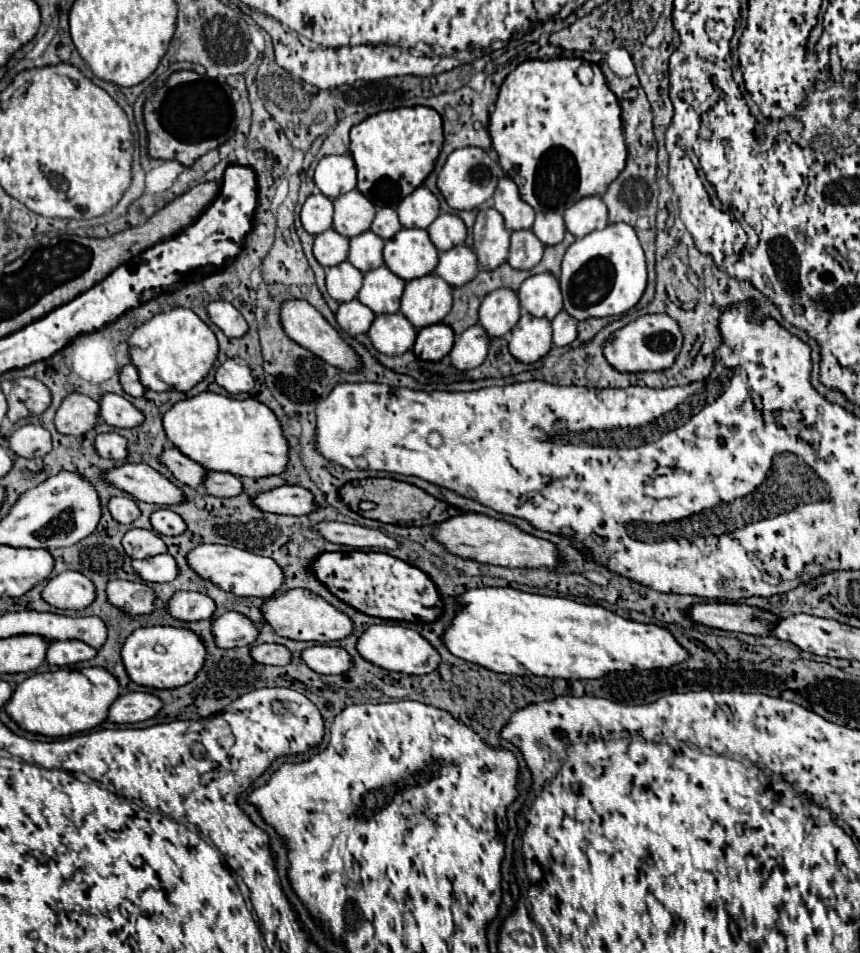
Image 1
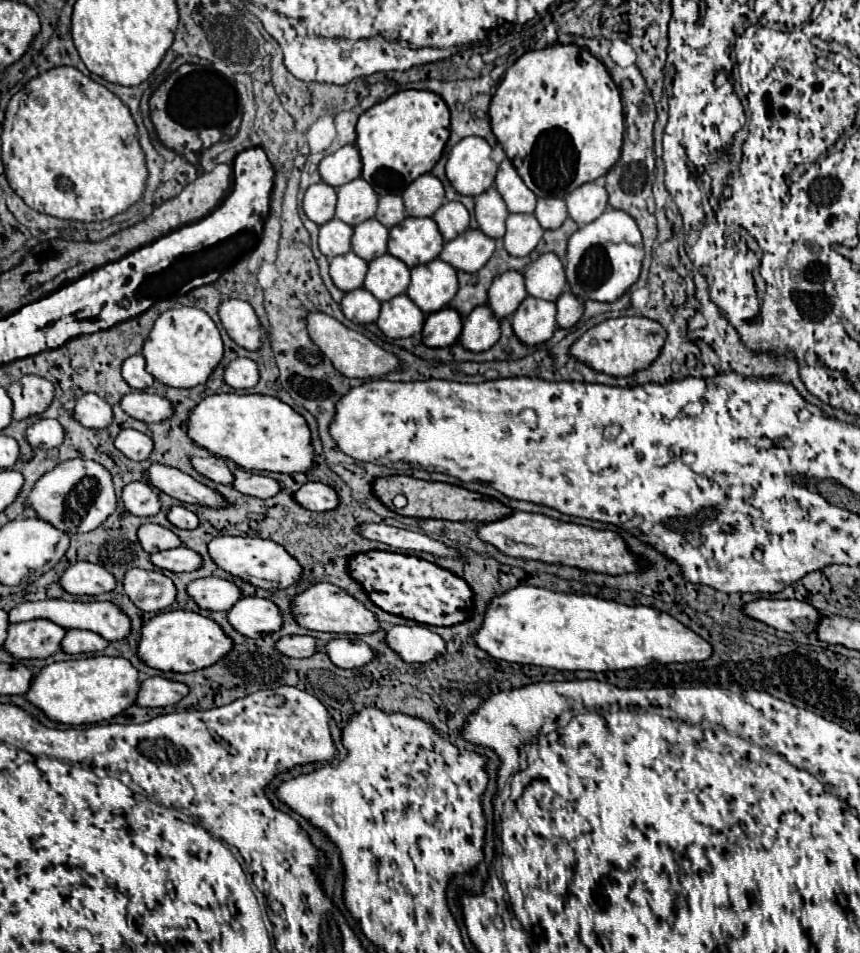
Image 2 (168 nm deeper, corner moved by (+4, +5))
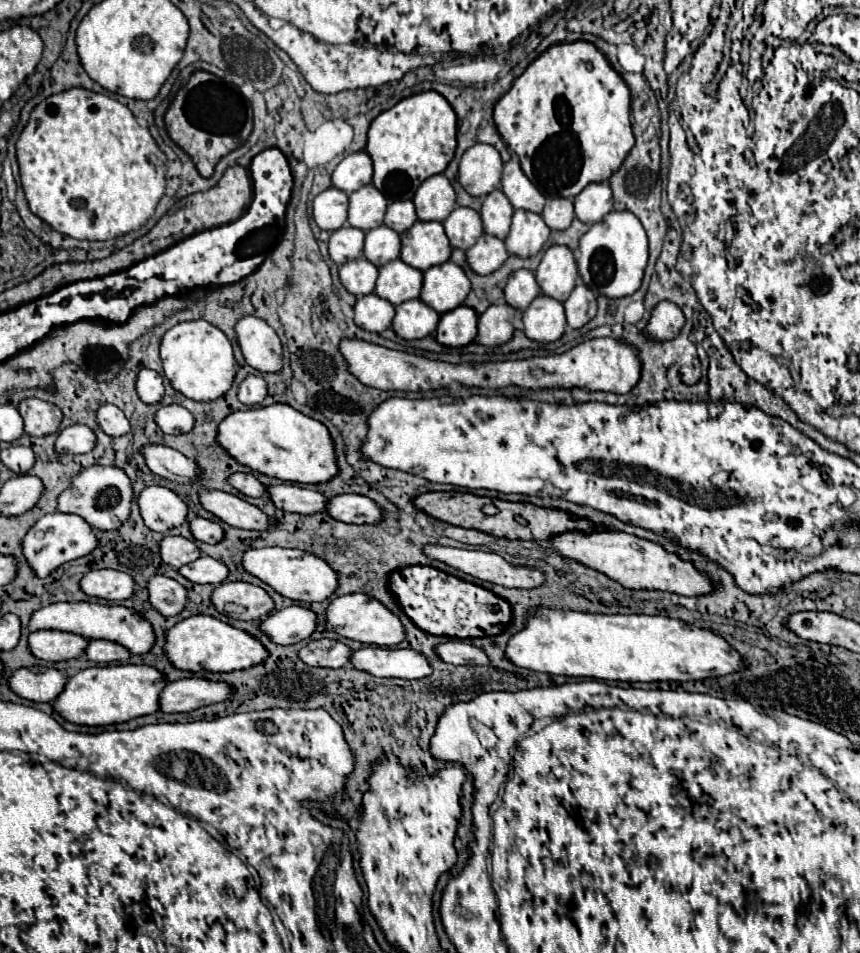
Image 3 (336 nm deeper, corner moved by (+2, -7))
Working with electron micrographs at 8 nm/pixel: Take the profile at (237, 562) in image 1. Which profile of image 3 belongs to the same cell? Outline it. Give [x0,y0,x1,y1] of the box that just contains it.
[241,548,337,602]

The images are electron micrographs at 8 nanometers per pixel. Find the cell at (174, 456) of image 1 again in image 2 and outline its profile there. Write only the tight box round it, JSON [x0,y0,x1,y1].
[191,456,235,484]

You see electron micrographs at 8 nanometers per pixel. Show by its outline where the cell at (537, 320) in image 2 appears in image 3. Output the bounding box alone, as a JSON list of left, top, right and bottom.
[523,296,567,344]

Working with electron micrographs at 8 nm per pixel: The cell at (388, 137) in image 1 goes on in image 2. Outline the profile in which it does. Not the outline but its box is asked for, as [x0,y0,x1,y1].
[357,90,449,196]

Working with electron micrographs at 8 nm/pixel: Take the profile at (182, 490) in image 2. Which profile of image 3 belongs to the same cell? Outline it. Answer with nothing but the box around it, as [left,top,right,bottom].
[199,490,269,530]

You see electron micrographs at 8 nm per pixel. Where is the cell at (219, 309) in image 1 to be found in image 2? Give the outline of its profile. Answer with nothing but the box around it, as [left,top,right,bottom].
[219,300,263,350]

